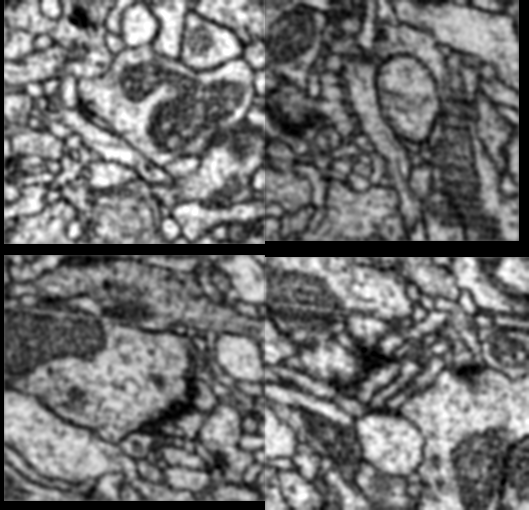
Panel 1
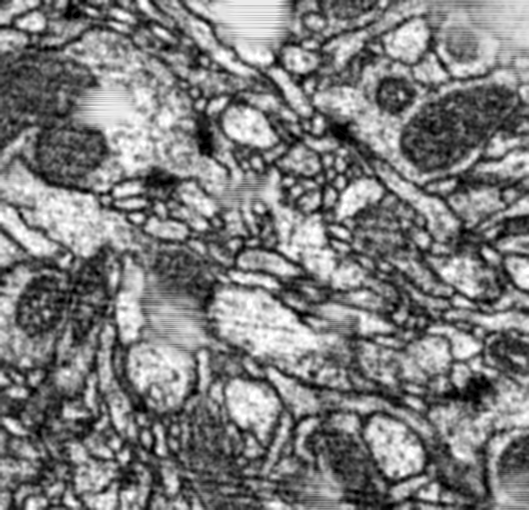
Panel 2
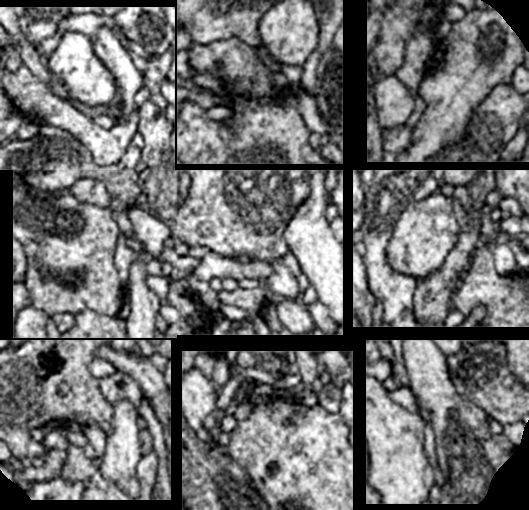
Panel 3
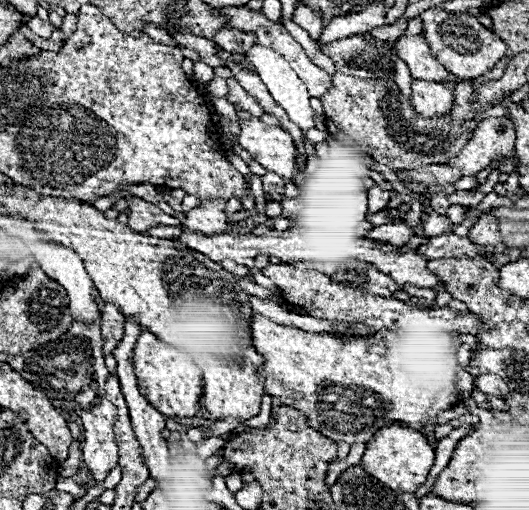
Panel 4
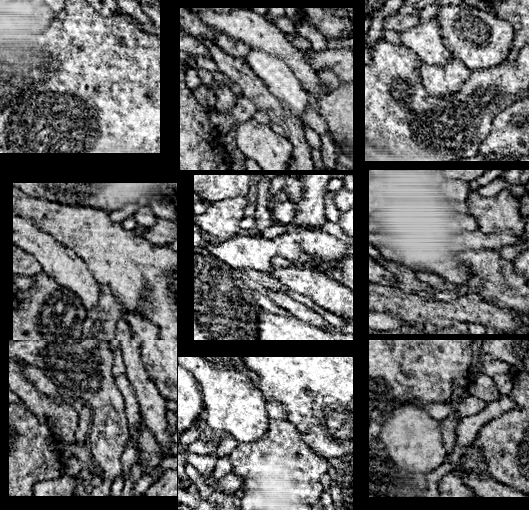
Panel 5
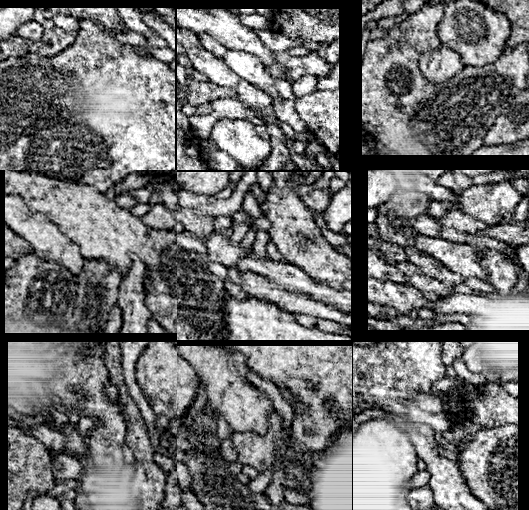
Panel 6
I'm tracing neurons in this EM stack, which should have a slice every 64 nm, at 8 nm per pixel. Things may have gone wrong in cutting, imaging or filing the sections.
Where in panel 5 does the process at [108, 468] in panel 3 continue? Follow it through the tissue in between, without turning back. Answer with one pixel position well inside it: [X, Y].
[269, 68]

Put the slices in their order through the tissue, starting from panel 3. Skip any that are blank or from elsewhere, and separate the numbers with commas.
3, 1, 2, 6, 5, 4

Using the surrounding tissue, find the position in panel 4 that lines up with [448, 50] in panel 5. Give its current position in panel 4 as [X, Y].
[436, 60]

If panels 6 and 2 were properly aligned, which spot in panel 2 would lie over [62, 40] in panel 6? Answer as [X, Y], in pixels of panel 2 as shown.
[64, 33]

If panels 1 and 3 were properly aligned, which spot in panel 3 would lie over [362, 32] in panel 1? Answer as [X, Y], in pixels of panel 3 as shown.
[410, 314]

